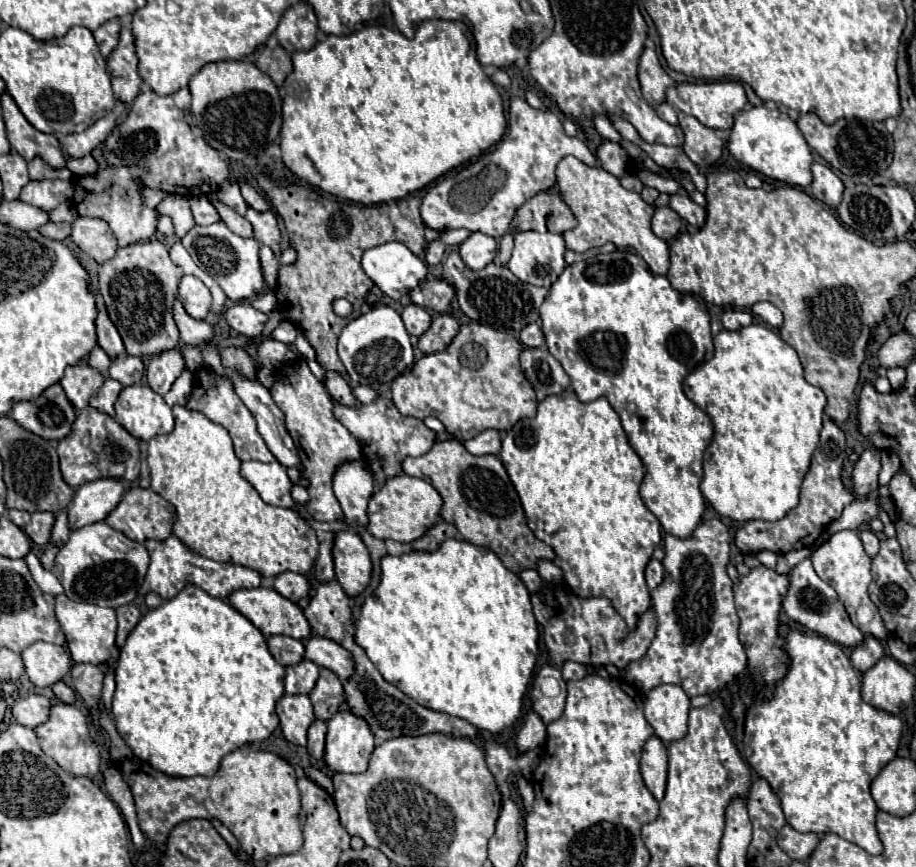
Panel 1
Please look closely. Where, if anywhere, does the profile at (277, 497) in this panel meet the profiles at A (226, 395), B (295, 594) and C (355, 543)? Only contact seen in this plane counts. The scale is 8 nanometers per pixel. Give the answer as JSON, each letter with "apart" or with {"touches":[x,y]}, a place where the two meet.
{"A":{"touches":[259,460]},"B":"apart","C":"apart"}

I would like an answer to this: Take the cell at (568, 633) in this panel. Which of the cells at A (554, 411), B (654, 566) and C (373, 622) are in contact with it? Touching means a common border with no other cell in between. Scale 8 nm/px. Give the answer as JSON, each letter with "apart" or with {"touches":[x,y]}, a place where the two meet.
{"A":{"touches":[610,604]},"B":"apart","C":{"touches":[532,609]}}

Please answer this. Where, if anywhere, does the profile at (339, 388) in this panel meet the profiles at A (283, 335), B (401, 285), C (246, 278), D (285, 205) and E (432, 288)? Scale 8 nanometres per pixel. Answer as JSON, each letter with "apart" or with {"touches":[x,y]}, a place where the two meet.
{"A":"apart","B":"apart","C":"apart","D":{"touches":[334,372]},"E":"apart"}

